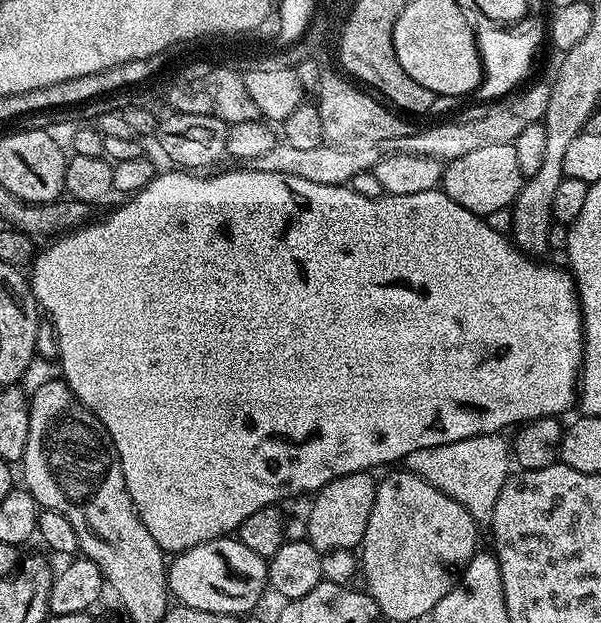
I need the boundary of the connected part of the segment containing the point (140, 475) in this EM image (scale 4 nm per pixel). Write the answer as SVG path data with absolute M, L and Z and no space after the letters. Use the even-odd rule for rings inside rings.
M162 170L152 181L136 195L126 198L125 204L118 211L110 213L106 219L98 218L88 225L70 231L64 237L52 240L50 247L36 252L31 260L31 268L27 275L29 288L37 299L38 308L44 318L53 327L57 338L57 359L60 364L60 378L64 380L75 397L87 409L93 411L99 422L109 434L113 447L123 469L123 481L127 485L127 493L131 493L131 501L143 521L147 525L147 533L155 537L155 541L166 553L186 551L200 543L212 539L229 537L237 528L251 517L251 513L259 513L259 509L280 504L280 499L293 499L296 495L308 496L315 493L323 485L335 481L335 477L343 477L347 473L360 471L372 472L373 467L385 467L400 464L415 449L427 449L435 445L451 445L455 441L463 441L480 435L496 435L504 432L504 427L529 423L533 419L564 416L569 406L579 399L579 380L581 378L581 362L585 348L585 332L581 325L581 300L577 298L577 285L572 274L564 266L548 267L536 258L524 255L509 235L500 235L491 229L491 225L482 216L471 213L471 209L463 209L451 197L447 197L444 189L434 189L423 193L407 193L406 195L378 194L378 199L369 195L360 195L349 185L319 185L315 181L303 181L303 177L287 177L287 173L267 173L266 171L225 171L222 175L209 175L204 179L201 173L192 170Z

